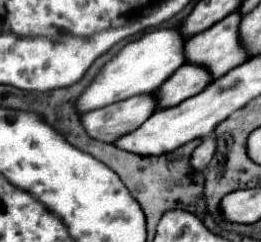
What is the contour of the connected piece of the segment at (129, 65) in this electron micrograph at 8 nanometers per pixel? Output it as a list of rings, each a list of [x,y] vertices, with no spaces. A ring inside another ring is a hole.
[[[179,25],[165,27],[165,29],[153,29],[147,31],[141,39],[127,43],[93,79],[93,83],[85,89],[85,93],[77,99],[77,109],[81,113],[99,109],[103,105],[111,105],[115,101],[129,99],[139,93],[153,93],[157,91],[173,71],[179,69],[179,65],[185,63],[183,55],[183,35],[179,35]]]

